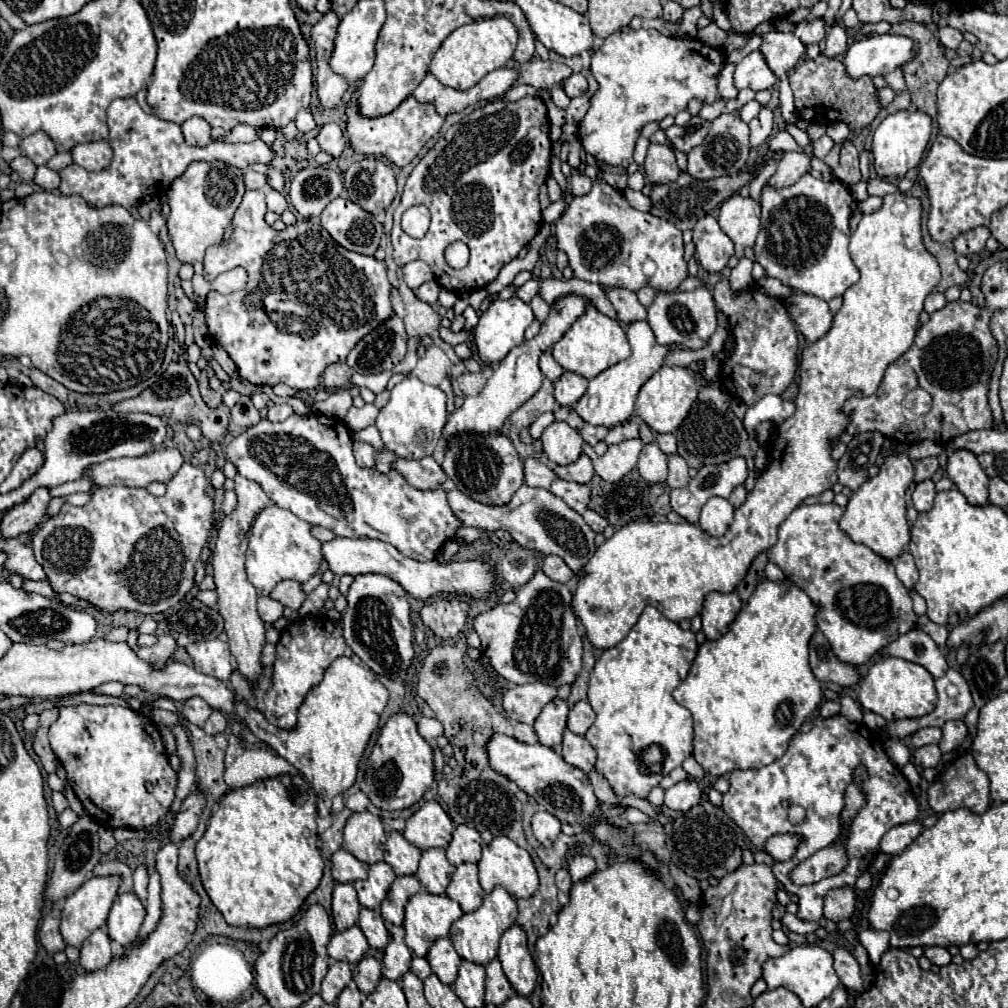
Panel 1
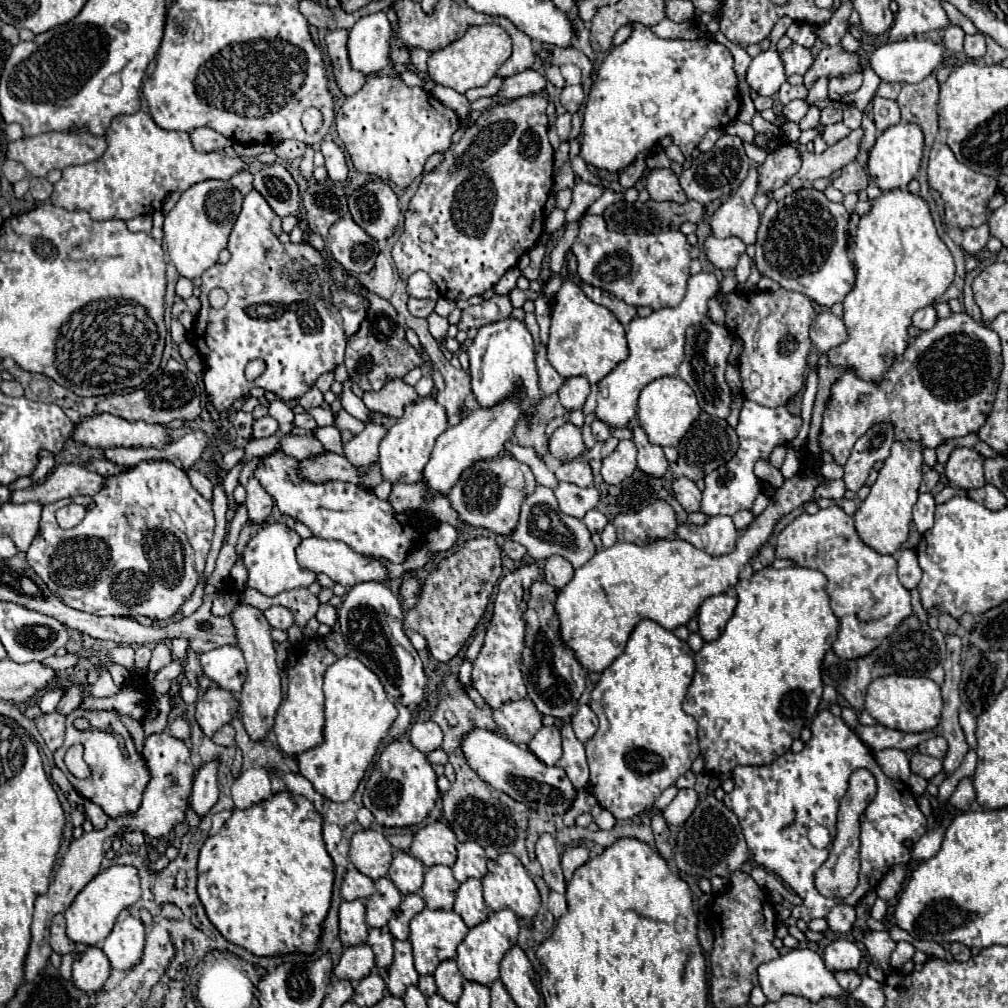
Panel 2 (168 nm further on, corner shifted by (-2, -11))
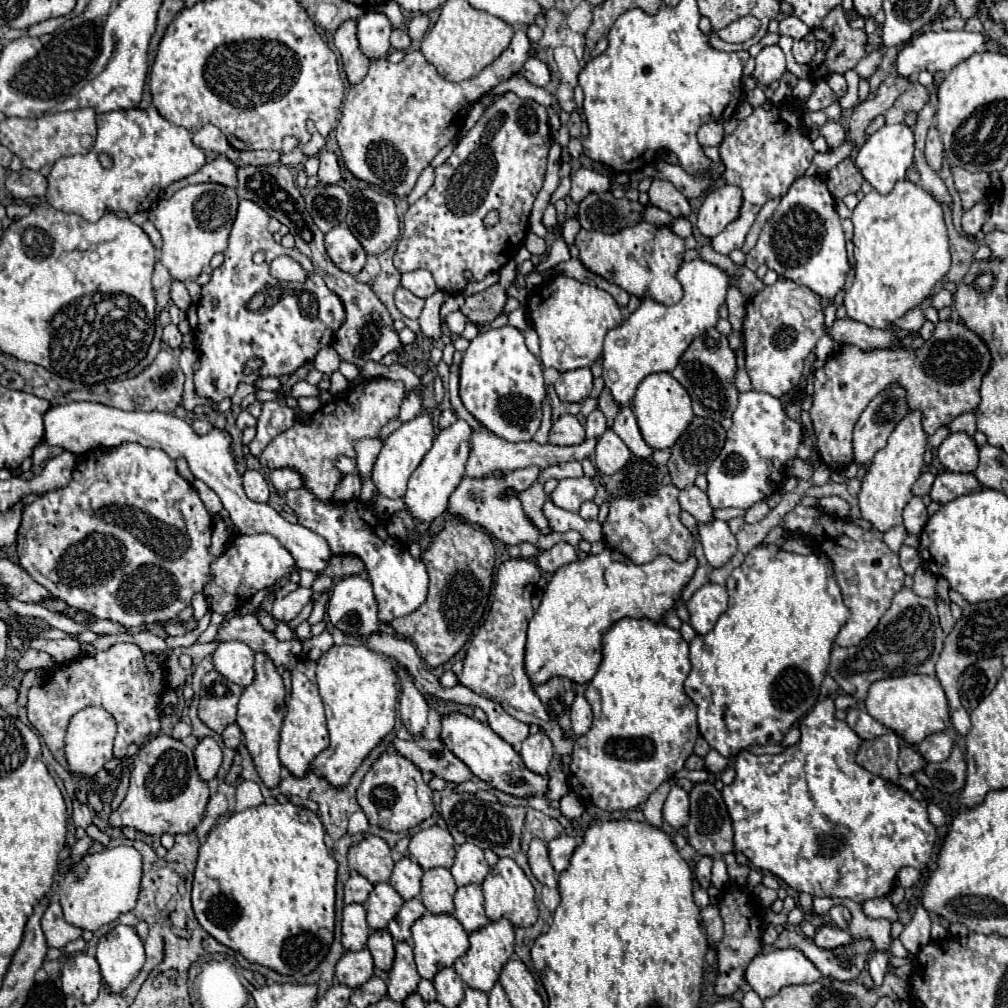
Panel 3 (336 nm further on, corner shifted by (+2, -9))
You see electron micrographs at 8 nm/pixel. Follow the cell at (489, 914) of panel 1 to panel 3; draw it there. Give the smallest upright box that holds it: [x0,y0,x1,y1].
[454,918,514,992]

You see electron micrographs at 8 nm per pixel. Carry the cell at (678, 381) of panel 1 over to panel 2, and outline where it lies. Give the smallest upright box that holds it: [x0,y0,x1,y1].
[638,376,700,446]

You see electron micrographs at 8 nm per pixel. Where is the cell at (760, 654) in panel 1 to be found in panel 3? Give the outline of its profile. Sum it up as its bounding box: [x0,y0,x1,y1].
[684,546,848,758]

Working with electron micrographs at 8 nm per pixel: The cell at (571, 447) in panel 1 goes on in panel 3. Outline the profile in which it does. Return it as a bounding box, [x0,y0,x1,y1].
[548,414,584,446]

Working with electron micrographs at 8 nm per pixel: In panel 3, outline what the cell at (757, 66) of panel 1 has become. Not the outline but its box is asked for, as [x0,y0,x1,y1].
[752,46,786,86]

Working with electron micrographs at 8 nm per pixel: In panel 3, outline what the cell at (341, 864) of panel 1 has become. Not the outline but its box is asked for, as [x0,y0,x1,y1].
[344,870,374,904]

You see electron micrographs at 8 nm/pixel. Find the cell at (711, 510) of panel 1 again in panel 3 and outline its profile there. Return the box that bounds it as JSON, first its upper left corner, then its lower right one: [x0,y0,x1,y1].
[698,520,736,568]

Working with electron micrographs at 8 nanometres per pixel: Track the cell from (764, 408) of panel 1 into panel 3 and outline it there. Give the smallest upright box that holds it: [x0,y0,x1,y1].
[706,390,802,510]

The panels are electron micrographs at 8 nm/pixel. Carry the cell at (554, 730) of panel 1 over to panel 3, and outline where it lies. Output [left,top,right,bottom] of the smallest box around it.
[520,732,554,774]

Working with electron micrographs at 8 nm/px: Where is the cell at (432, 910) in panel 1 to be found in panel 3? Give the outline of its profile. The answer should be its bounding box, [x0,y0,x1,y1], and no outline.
[412,912,468,980]

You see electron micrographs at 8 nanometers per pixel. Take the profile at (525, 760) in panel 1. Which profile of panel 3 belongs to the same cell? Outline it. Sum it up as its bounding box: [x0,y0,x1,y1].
[442,714,548,798]

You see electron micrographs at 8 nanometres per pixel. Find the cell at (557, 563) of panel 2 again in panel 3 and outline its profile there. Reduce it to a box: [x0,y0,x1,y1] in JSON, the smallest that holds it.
[538,542,576,574]

